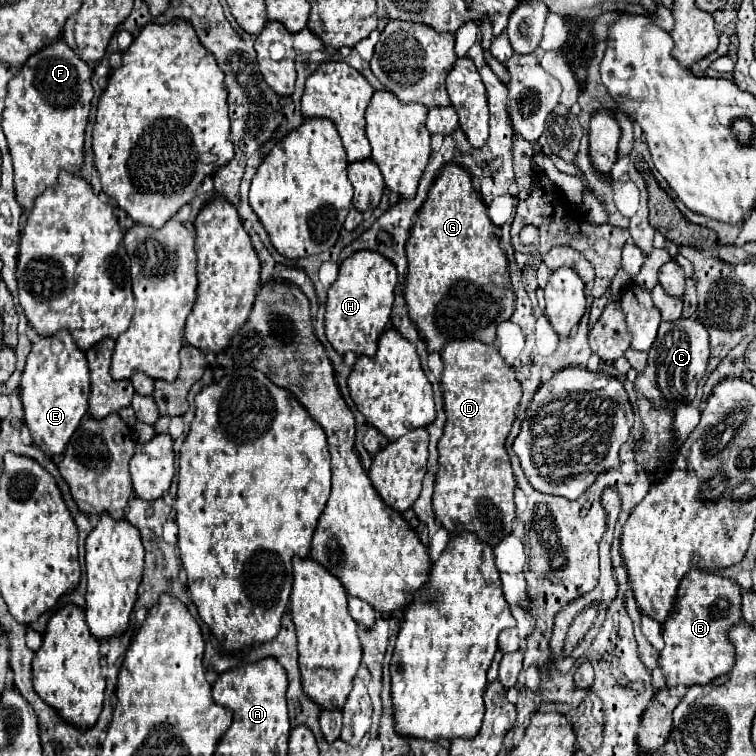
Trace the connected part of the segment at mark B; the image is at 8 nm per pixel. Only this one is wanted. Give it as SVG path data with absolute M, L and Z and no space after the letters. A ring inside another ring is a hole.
M690 570L678 588L672 612L664 624L664 650L658 664L666 678L668 688L676 686L704 686L716 676L726 674L734 664L734 648L726 638L732 624L742 620L740 612L740 586L724 576Z

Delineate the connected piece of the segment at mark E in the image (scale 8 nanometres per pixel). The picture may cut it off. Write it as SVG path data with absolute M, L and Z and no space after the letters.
M68 330L44 336L32 344L20 380L20 398L24 406L24 422L32 432L34 444L38 444L44 454L58 456L64 452L70 436L88 410L88 394L88 362Z

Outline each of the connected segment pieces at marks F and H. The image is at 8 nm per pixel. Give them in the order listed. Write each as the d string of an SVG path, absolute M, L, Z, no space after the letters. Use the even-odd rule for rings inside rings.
M62 38L32 54L8 82L2 128L14 162L16 200L30 210L34 198L50 188L60 170L78 174L84 162L84 130L90 112L92 68Z
M372 250L354 252L340 264L338 280L328 288L326 300L326 338L338 354L348 350L366 356L376 354L376 342L390 320L396 284L398 274L394 264Z

